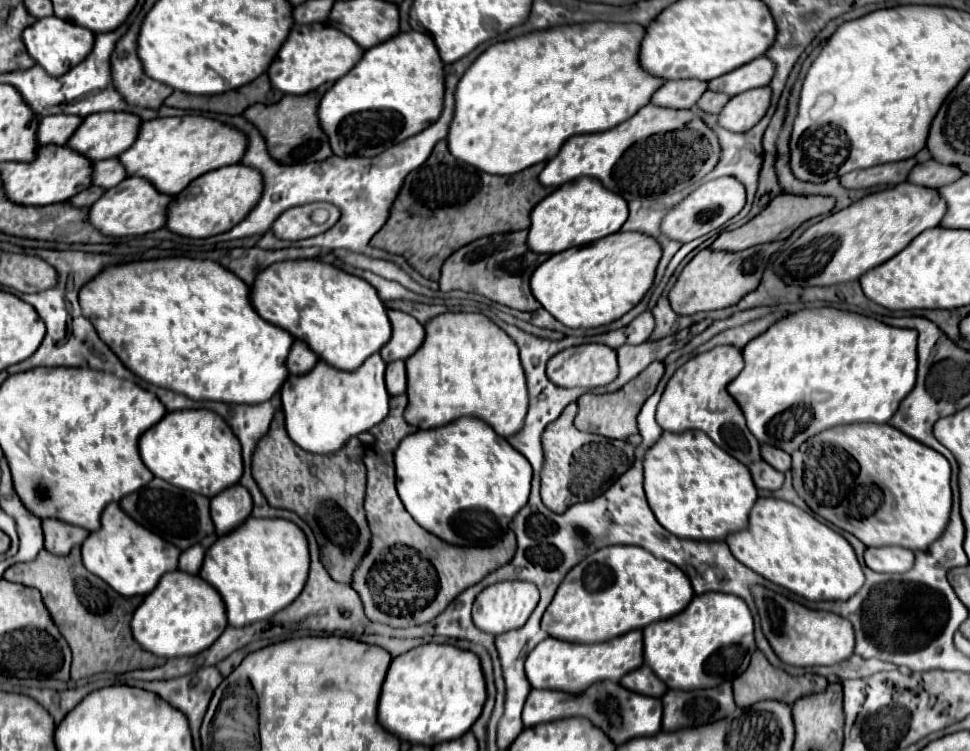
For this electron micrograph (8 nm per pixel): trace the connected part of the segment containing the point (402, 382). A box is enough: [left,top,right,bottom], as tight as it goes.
[385,361,407,395]

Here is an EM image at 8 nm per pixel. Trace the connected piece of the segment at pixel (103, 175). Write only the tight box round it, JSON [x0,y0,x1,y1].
[93,157,127,189]

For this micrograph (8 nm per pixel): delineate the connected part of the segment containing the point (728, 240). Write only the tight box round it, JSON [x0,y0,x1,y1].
[711,193,835,251]

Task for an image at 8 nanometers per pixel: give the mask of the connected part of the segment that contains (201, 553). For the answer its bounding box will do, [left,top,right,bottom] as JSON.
[179,543,205,575]

